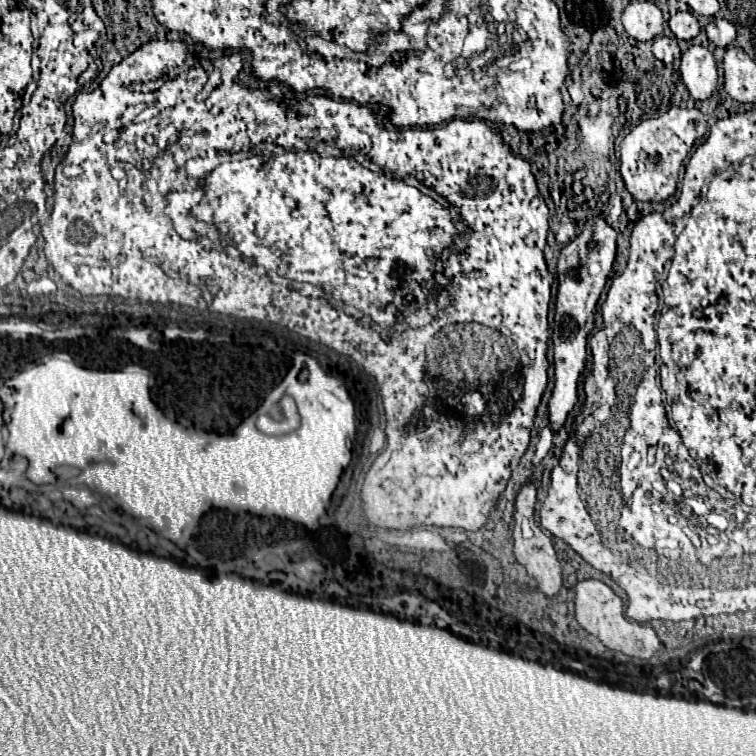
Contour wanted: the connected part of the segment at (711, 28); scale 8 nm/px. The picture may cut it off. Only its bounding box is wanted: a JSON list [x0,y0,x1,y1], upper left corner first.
[706,18,736,48]

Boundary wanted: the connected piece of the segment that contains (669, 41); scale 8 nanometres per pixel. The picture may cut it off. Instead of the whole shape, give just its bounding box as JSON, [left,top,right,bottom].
[652,36,680,64]

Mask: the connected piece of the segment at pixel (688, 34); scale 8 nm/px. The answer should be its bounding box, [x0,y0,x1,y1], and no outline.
[670,10,700,40]

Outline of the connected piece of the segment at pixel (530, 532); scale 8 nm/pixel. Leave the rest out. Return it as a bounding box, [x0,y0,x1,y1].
[514,480,562,596]

